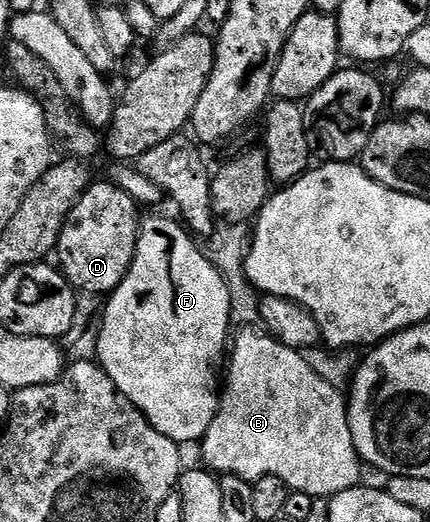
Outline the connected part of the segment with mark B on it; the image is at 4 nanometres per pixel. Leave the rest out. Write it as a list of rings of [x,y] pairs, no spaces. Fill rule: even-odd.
[[[240,327],[238,331],[234,333],[233,343],[229,348],[229,363],[225,368],[225,383],[221,388],[219,409],[213,418],[213,422],[209,426],[209,430],[204,434],[201,441],[204,460],[202,460],[202,463],[216,474],[236,476],[242,480],[249,480],[252,482],[265,478],[266,476],[281,478],[281,482],[285,482],[292,493],[304,492],[311,497],[328,498],[341,494],[345,490],[356,487],[356,485],[360,483],[359,467],[361,467],[361,461],[359,459],[359,452],[355,448],[355,443],[353,442],[353,434],[349,430],[349,414],[347,413],[348,403],[348,397],[344,395],[340,389],[329,386],[329,382],[325,382],[325,378],[321,378],[321,374],[317,374],[317,370],[313,370],[310,359],[308,359],[302,351],[285,346],[280,340],[275,339],[270,332],[264,330],[262,327]]]

